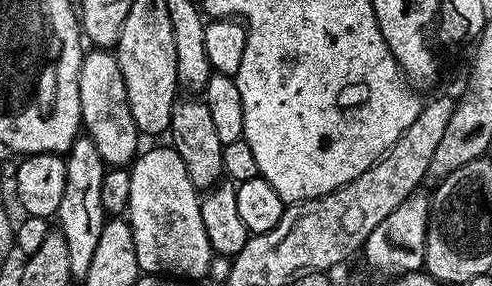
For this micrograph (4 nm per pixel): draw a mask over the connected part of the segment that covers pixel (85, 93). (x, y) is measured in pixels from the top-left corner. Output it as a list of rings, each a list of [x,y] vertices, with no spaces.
[[[92,48],[85,53],[78,72],[78,100],[83,133],[94,140],[94,148],[98,148],[98,156],[102,156],[105,167],[131,167],[141,149],[142,135],[136,129],[134,116],[130,116],[122,68],[111,49]]]

